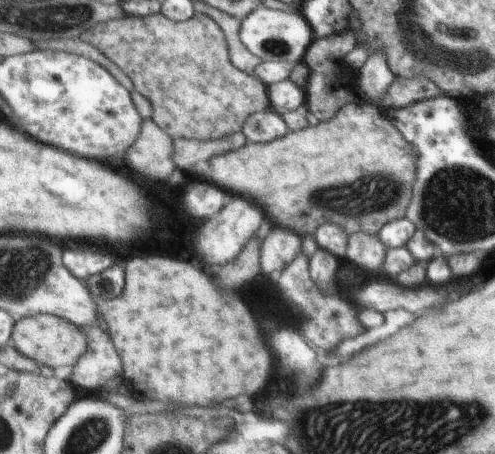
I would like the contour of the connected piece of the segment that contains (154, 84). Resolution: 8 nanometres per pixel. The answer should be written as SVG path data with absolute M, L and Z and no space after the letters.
M195 11L194 16L186 22L172 22L164 18L162 13L144 17L126 15L96 23L93 27L82 31L79 38L98 47L100 52L128 75L134 83L134 89L152 102L154 108L152 120L172 139L192 138L199 141L215 141L218 136L226 137L242 131L250 116L266 111L266 108L271 106L266 94L266 86L260 82L260 79L244 74L232 66L228 58L226 38L220 26L200 11Z

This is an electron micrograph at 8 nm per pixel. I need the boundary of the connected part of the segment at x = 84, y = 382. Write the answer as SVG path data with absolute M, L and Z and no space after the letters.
M97 324L91 327L80 327L88 335L88 350L77 360L68 381L74 387L98 392L102 386L119 374L124 378L124 366L118 350L112 346L108 332Z

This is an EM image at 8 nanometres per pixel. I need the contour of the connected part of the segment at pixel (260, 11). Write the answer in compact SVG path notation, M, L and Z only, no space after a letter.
M260 6L241 21L239 37L245 47L262 61L284 61L294 65L304 61L304 56L315 36L302 12L286 12Z

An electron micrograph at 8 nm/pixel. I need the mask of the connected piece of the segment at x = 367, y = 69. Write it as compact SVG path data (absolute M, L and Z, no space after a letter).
M374 51L358 70L362 90L367 94L368 104L375 106L377 100L387 91L395 75L390 70L387 54Z

